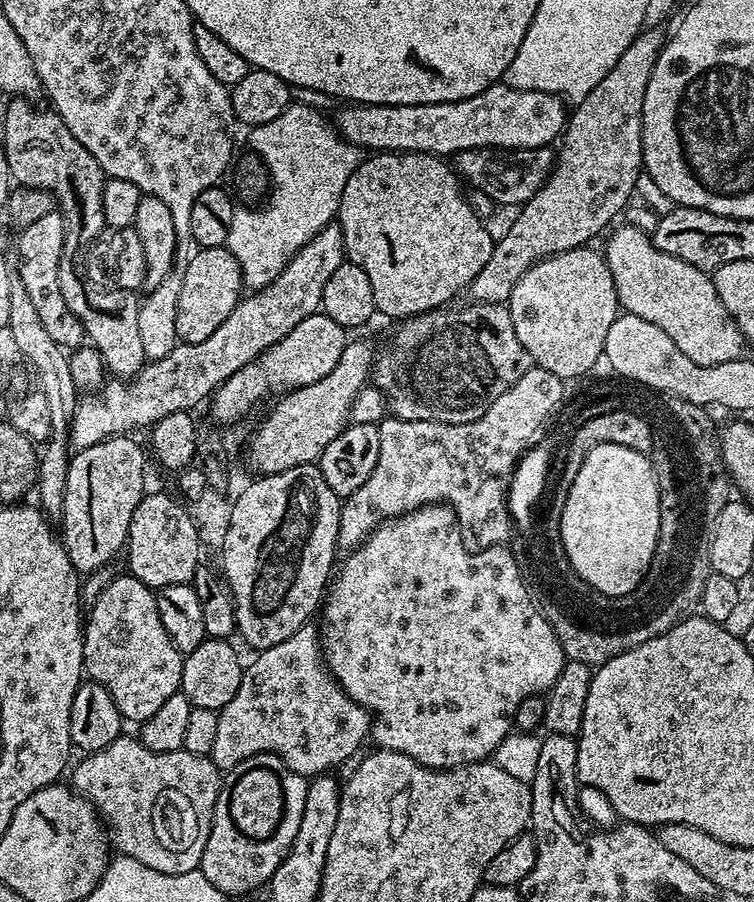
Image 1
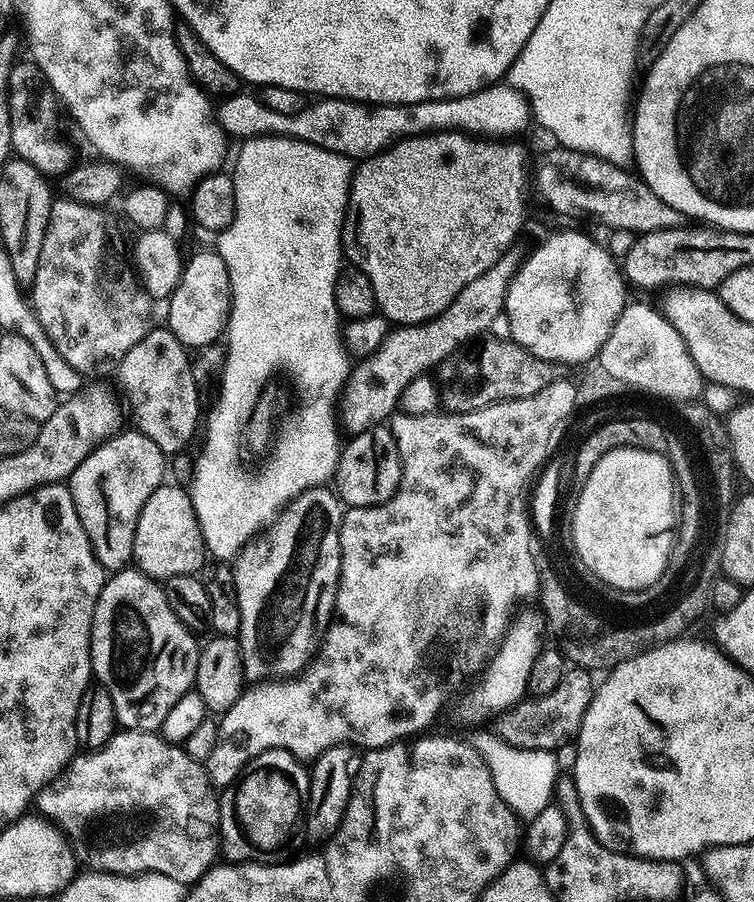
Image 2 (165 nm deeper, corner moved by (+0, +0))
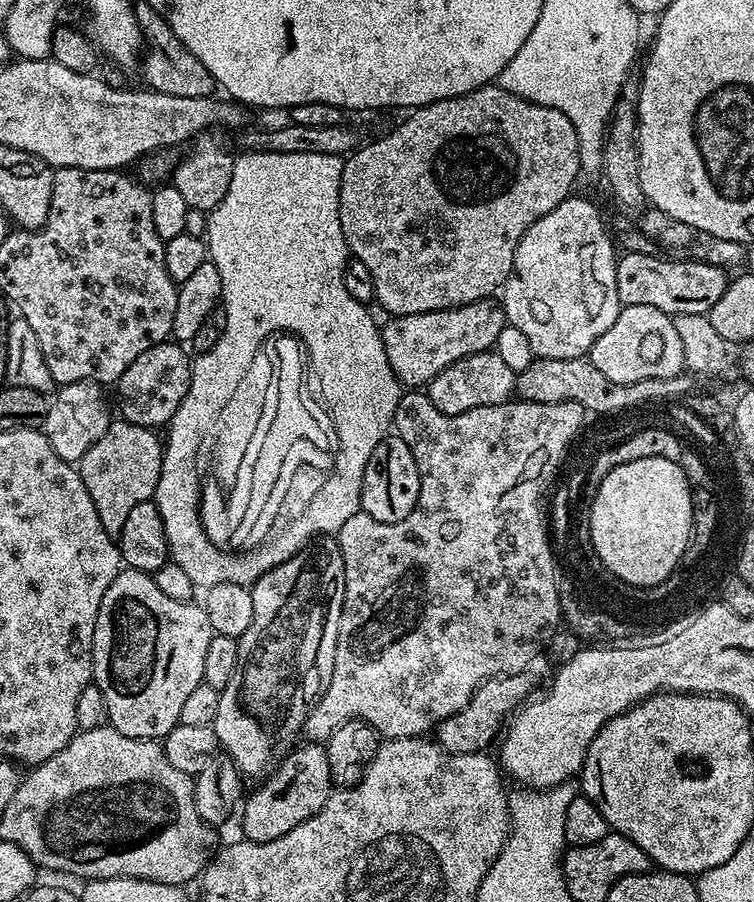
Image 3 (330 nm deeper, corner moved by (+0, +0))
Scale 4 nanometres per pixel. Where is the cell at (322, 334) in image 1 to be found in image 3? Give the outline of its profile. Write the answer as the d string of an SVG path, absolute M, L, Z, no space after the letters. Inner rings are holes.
M485 298L437 312L392 316L389 324L381 327L380 337L386 358L401 385L408 390L423 389L435 376L442 374L446 366L470 354L495 349L498 334L502 334L506 326L506 317L503 307L494 301Z

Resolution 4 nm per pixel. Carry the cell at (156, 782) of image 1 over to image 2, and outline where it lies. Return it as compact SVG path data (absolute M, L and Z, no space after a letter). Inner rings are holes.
M131 730L117 731L108 741L98 749L84 750L73 756L72 761L57 774L46 787L37 794L34 808L46 820L51 820L64 837L72 845L77 857L84 860L89 869L94 872L109 872L115 876L138 876L146 872L166 874L166 878L174 878L178 883L191 886L208 873L209 868L217 863L220 846L220 802L217 789L208 779L207 767L201 761L190 758L178 744L166 742L163 736L156 732L134 732Z

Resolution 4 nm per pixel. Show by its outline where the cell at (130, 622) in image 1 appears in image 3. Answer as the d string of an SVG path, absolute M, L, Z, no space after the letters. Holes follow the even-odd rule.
M129 567L121 570L110 582L110 590L102 594L92 639L92 679L106 697L108 724L130 738L160 740L167 736L180 723L186 698L204 679L202 665L213 635L203 603L174 602L174 598L158 590L149 573Z

